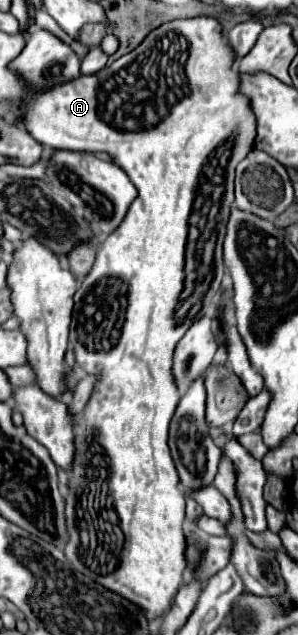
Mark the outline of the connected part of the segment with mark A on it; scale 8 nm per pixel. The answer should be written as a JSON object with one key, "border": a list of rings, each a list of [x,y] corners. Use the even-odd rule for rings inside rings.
{"border":[[[195,17],[195,19],[179,19],[171,23],[163,23],[161,27],[153,29],[147,39],[133,51],[117,59],[115,63],[107,65],[103,71],[95,75],[81,75],[75,81],[69,81],[65,85],[59,85],[55,89],[49,89],[47,93],[29,93],[29,99],[25,101],[25,117],[23,125],[25,129],[41,143],[49,147],[63,147],[63,149],[73,149],[73,151],[87,151],[87,153],[101,153],[107,151],[113,157],[113,163],[125,169],[129,175],[131,183],[137,187],[137,199],[131,203],[125,219],[121,221],[119,229],[115,233],[107,235],[103,245],[97,251],[95,265],[91,267],[91,273],[87,273],[83,285],[75,293],[75,307],[73,307],[73,321],[71,321],[71,333],[69,333],[69,343],[75,349],[75,361],[87,371],[87,373],[97,373],[101,375],[101,383],[97,385],[97,391],[91,395],[91,401],[83,413],[83,417],[75,423],[75,463],[73,463],[73,473],[69,475],[69,493],[65,497],[67,501],[67,531],[69,531],[69,543],[65,547],[67,559],[73,563],[73,567],[91,577],[93,581],[101,583],[103,587],[123,595],[125,599],[137,603],[143,611],[147,611],[149,619],[157,619],[163,615],[171,599],[183,581],[185,575],[185,535],[183,535],[183,521],[185,521],[185,495],[179,491],[179,475],[175,469],[175,463],[171,461],[169,445],[167,445],[167,433],[169,433],[169,423],[175,413],[175,405],[179,405],[179,391],[173,383],[171,377],[171,357],[177,341],[185,335],[185,331],[205,315],[213,315],[215,311],[215,297],[221,291],[221,279],[223,279],[223,237],[225,237],[225,225],[227,217],[233,205],[233,177],[235,177],[235,167],[237,163],[247,157],[247,153],[253,149],[255,141],[255,115],[249,109],[249,103],[245,97],[239,95],[239,77],[233,71],[235,55],[225,43],[221,35],[221,25],[211,19],[211,17]],[[193,213],[193,223],[195,223],[195,235],[209,233],[207,241],[203,241],[203,249],[207,249],[207,257],[203,251],[203,265],[205,273],[199,277],[199,287],[189,287],[187,289],[187,237],[189,237],[189,221]]]}

